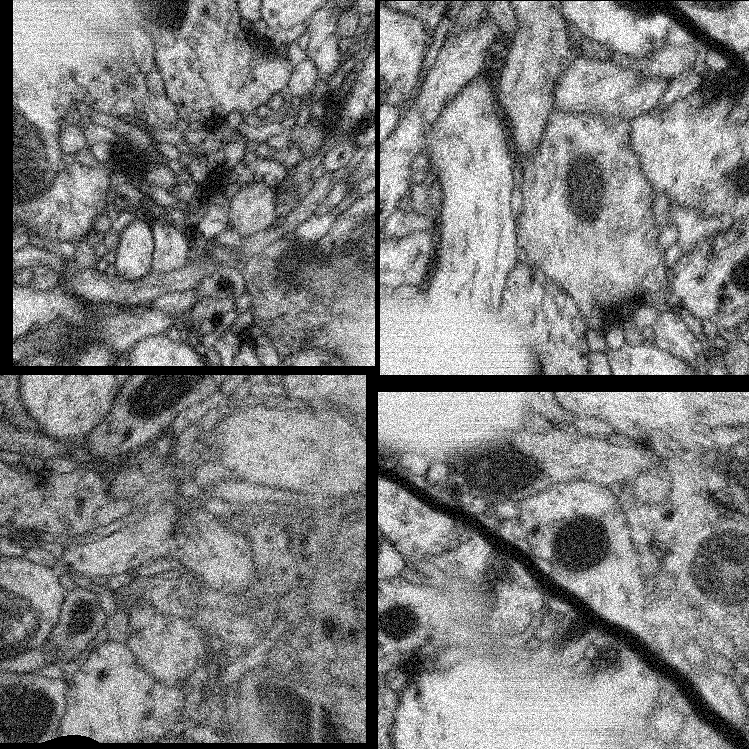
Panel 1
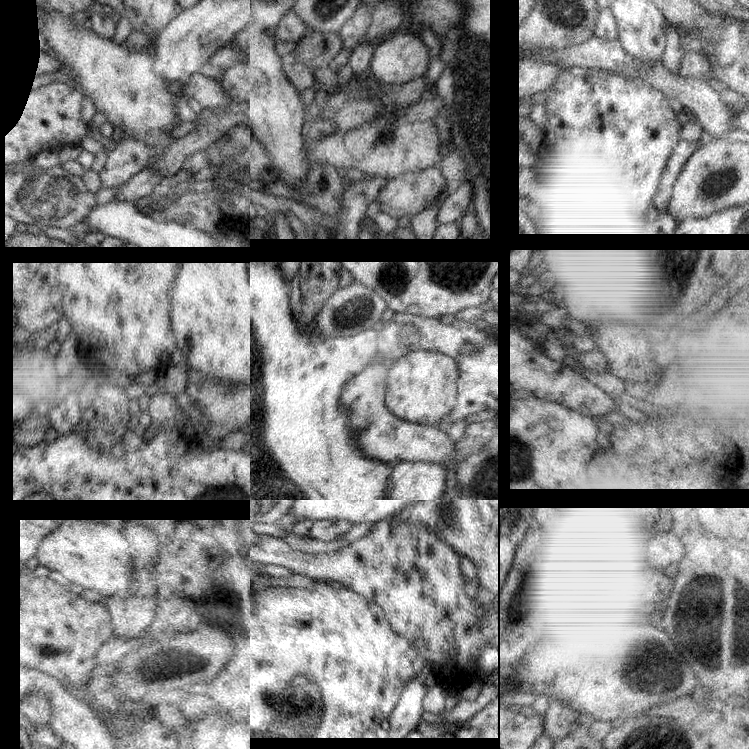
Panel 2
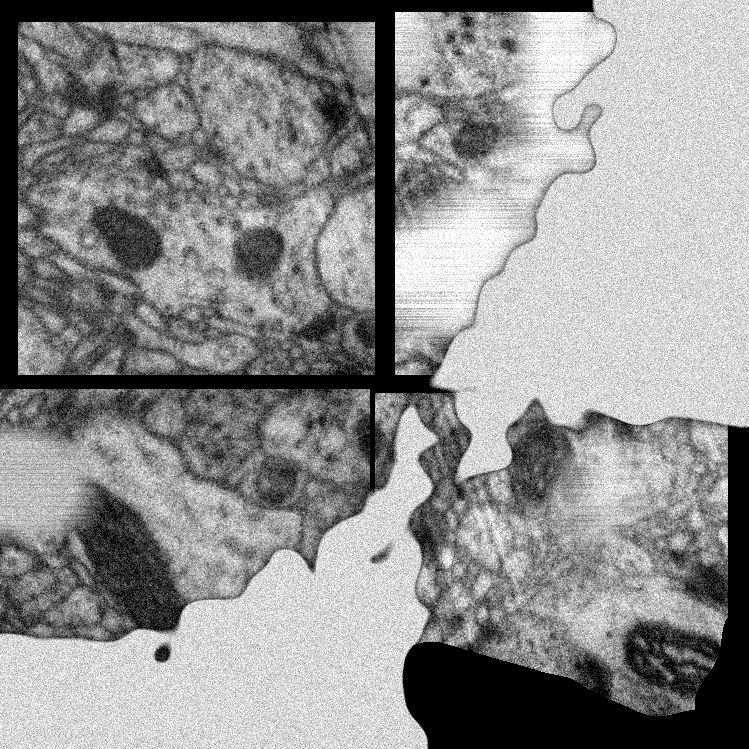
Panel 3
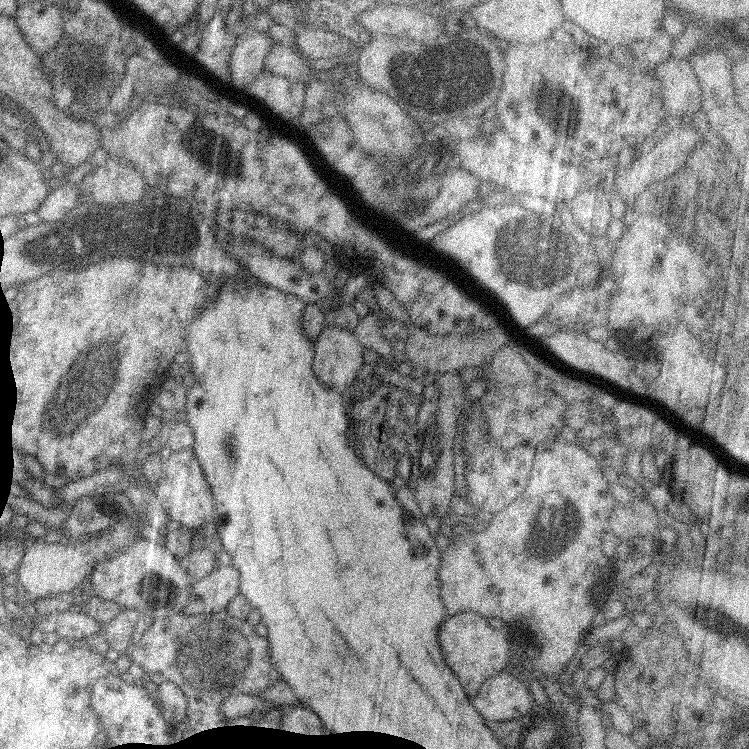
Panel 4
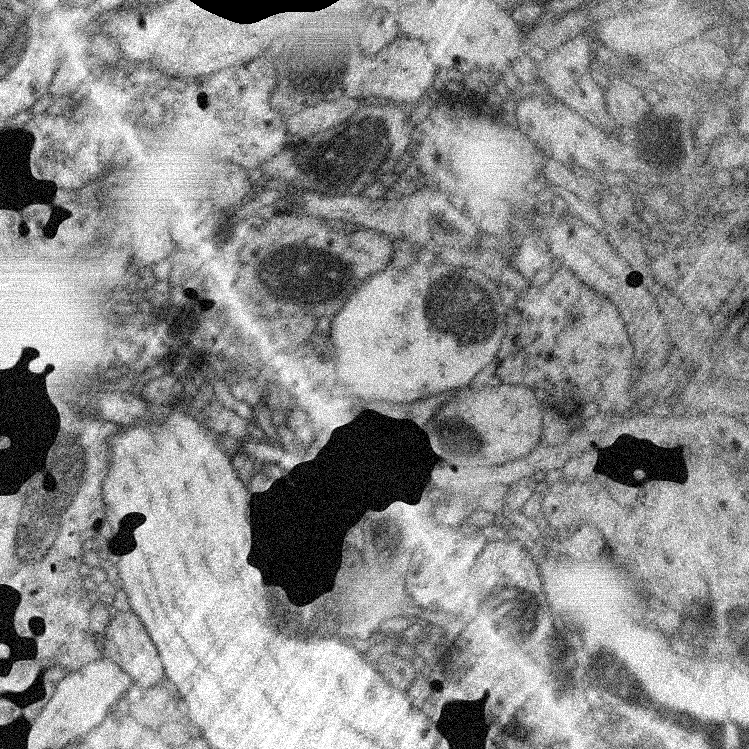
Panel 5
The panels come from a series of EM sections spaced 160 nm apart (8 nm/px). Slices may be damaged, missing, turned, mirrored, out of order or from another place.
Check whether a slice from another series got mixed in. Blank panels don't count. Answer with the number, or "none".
none

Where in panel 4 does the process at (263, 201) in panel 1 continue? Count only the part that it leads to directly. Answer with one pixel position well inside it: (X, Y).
(338, 357)

